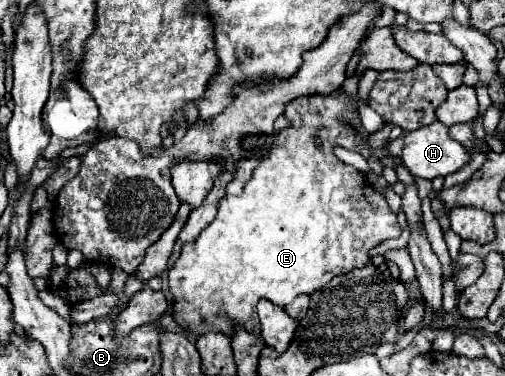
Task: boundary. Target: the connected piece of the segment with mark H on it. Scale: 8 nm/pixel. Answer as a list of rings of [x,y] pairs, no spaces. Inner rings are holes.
[[[432,122],[430,126],[418,128],[414,132],[406,132],[400,158],[412,176],[424,178],[424,180],[434,180],[436,176],[446,176],[446,174],[460,170],[464,164],[468,164],[470,154],[464,152],[462,144],[452,142],[452,138],[448,136],[448,126],[444,126],[440,122]]]

